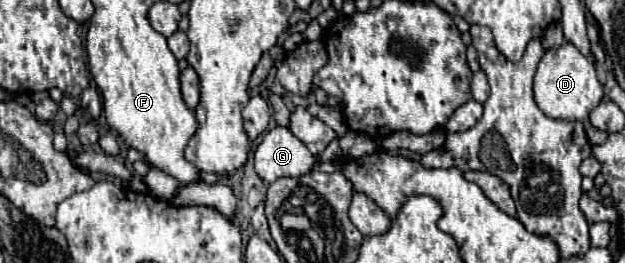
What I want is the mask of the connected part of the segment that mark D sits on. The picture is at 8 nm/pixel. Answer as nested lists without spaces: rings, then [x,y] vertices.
[[[563,43],[557,49],[545,51],[535,73],[533,89],[535,89],[535,103],[551,119],[585,121],[589,113],[603,99],[603,85],[597,79],[593,61],[589,61],[575,45],[569,45],[569,43]]]

